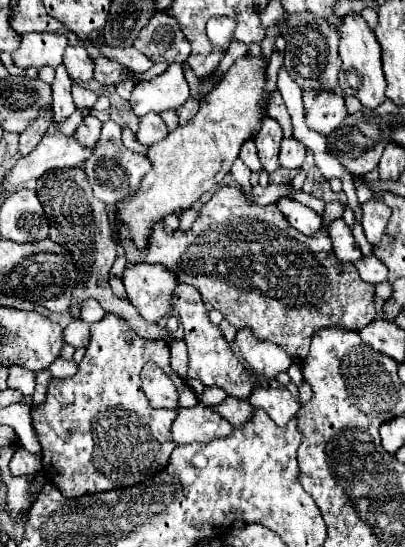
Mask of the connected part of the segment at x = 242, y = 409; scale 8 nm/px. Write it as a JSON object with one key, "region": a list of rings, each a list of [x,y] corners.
{"region":[[[226,397],[220,405],[210,407],[214,413],[220,413],[226,421],[232,425],[242,425],[252,416],[253,406],[248,400],[238,400],[234,397]]]}

